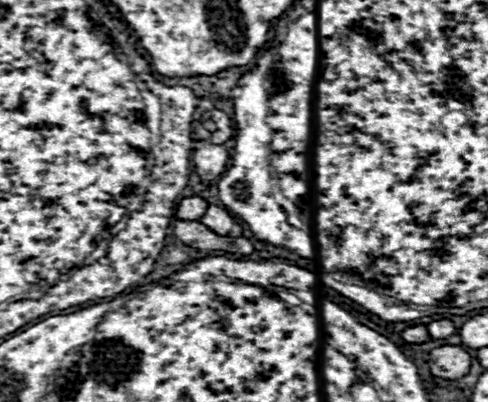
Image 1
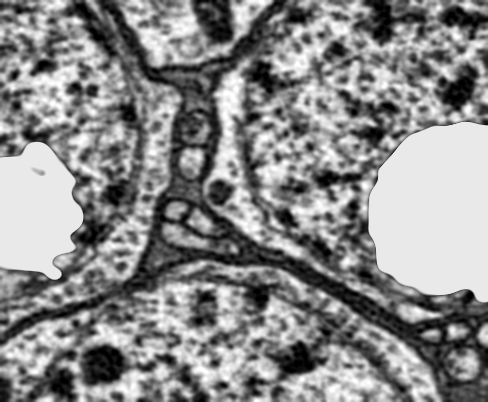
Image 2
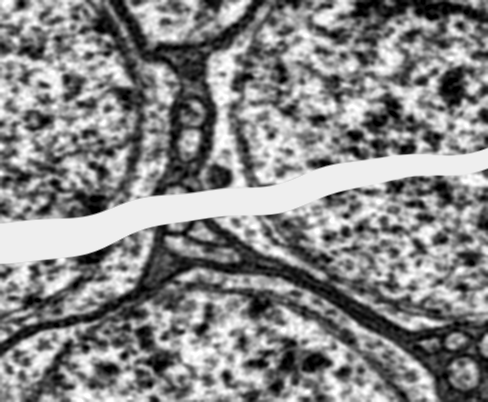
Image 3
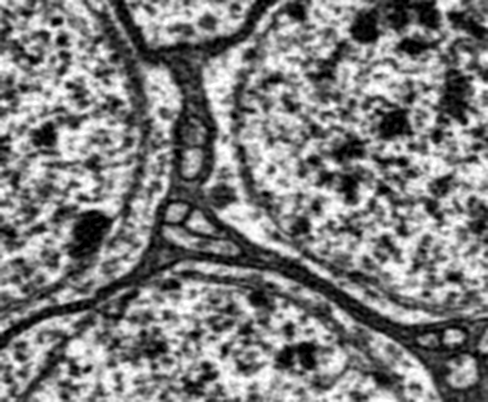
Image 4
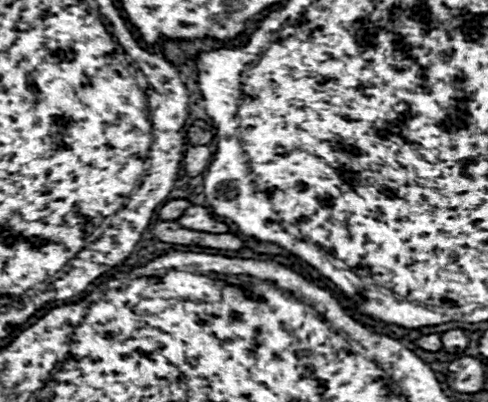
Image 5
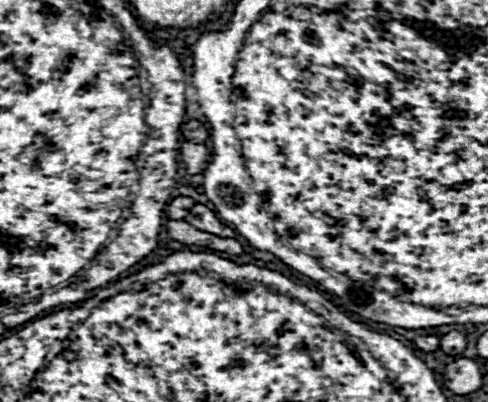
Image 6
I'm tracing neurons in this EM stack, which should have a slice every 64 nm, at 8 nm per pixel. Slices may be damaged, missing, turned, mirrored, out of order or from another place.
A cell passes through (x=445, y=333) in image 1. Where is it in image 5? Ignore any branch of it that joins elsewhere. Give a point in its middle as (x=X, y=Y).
(x=454, y=341)

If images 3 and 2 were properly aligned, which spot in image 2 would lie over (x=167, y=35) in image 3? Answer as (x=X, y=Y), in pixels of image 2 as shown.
(x=169, y=46)

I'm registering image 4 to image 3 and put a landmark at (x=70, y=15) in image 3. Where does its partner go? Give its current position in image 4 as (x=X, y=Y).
(x=71, y=23)

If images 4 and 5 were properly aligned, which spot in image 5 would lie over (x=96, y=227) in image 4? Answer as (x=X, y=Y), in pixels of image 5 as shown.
(x=87, y=222)

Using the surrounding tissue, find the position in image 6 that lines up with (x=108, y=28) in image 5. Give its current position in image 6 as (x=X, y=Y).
(x=118, y=32)

